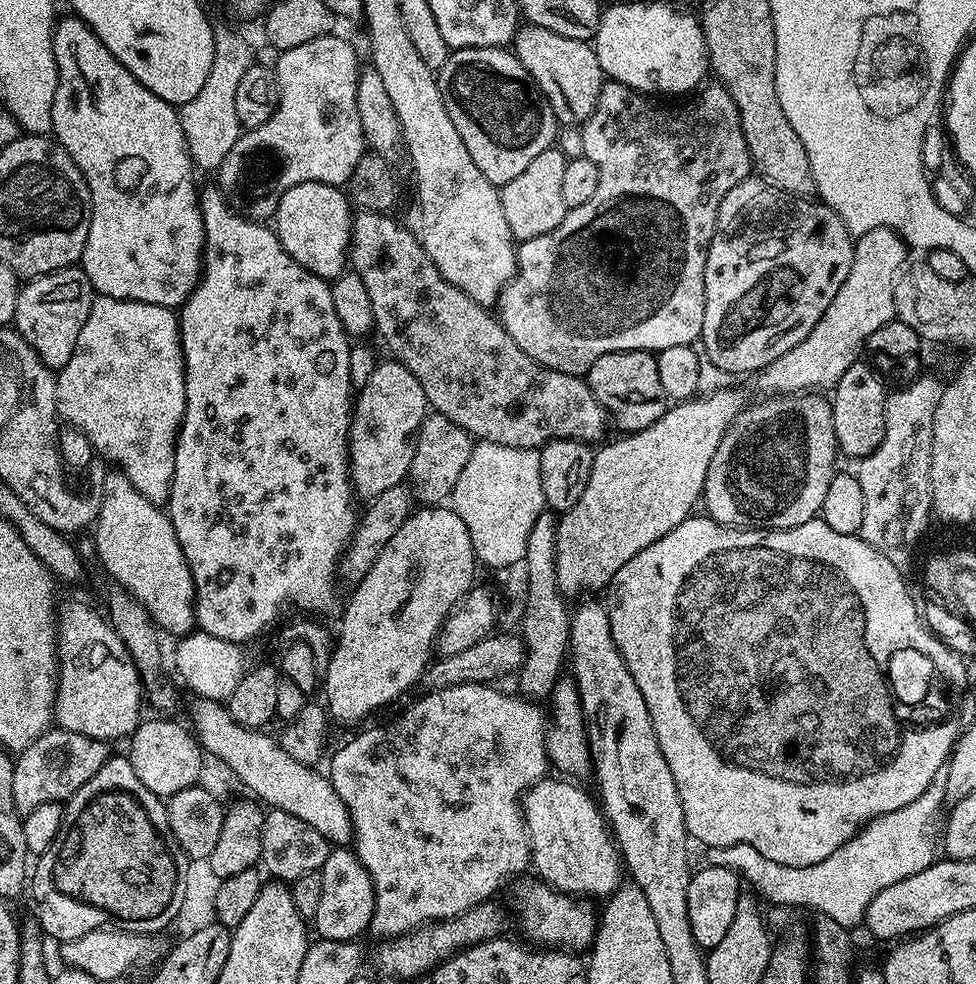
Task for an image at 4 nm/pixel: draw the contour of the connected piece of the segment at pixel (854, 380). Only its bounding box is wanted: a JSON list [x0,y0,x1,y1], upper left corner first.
[830,362,886,458]

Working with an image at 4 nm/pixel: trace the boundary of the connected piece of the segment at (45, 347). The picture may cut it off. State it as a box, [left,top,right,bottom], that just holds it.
[14,266,97,369]

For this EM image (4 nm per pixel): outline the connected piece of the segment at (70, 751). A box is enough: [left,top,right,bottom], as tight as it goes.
[14,726,109,814]

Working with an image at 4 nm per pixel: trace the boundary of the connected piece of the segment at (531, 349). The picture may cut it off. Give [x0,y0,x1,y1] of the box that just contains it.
[498,80,753,377]

